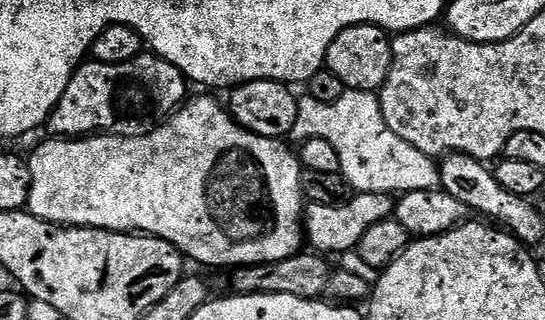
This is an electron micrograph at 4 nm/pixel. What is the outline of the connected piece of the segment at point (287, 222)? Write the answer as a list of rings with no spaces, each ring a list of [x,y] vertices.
[[[204,94],[208,96],[193,95],[183,106],[176,109],[171,116],[167,117],[163,122],[157,123],[155,127],[144,133],[142,136],[125,136],[123,134],[84,134],[79,138],[51,138],[45,144],[40,144],[33,150],[32,156],[27,157],[28,169],[32,175],[32,185],[30,186],[30,198],[26,205],[27,211],[33,216],[37,216],[40,220],[49,220],[51,224],[63,224],[73,228],[105,228],[108,232],[130,232],[133,234],[147,234],[157,236],[166,242],[170,242],[176,249],[183,252],[189,261],[197,260],[200,264],[209,264],[212,268],[228,268],[227,270],[235,270],[245,264],[261,264],[262,262],[282,262],[282,258],[290,258],[301,251],[306,244],[306,233],[304,231],[304,218],[306,215],[306,197],[304,194],[304,177],[302,175],[302,165],[300,157],[295,151],[292,152],[287,148],[283,139],[274,136],[259,136],[250,130],[246,130],[239,122],[232,119],[232,113],[227,107],[224,108],[215,100],[215,95]]]

